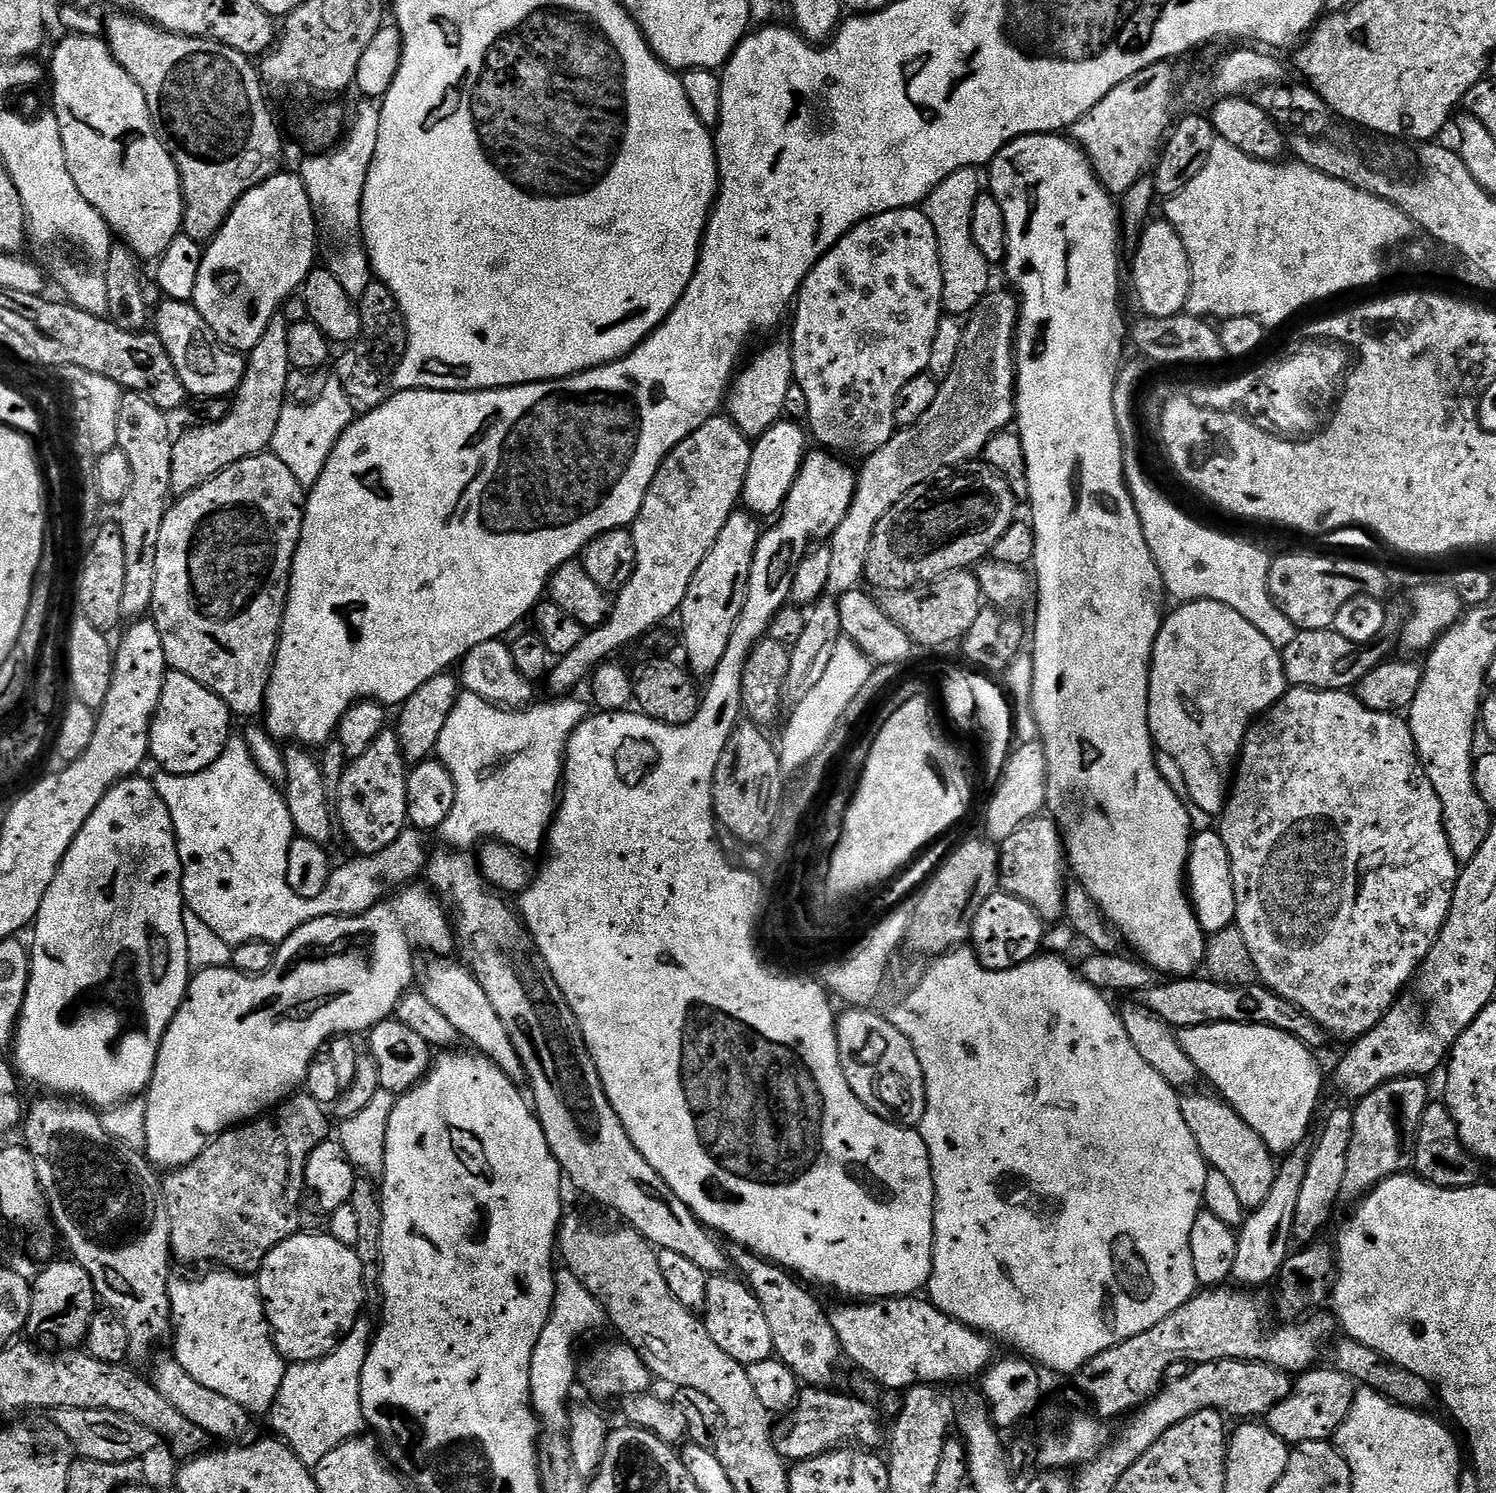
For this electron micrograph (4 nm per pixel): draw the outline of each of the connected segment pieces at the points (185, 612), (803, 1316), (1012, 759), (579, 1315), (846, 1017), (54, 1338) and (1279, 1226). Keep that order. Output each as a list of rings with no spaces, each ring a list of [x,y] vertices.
[[[271,454],[251,456],[234,462],[234,466],[222,470],[214,478],[210,478],[210,482],[179,497],[164,515],[162,530],[158,533],[158,567],[154,569],[154,602],[150,616],[156,621],[158,634],[162,634],[162,650],[166,650],[166,662],[171,671],[186,674],[194,678],[194,682],[206,686],[211,692],[221,696],[229,712],[236,718],[240,716],[256,718],[259,717],[256,715],[259,712],[261,715],[266,708],[268,679],[272,673],[272,663],[276,660],[280,627],[284,621],[284,611],[288,601],[288,583],[292,577],[292,563],[302,534],[305,499],[306,489],[298,482],[298,478],[294,478],[294,474],[290,474],[290,469],[287,468],[286,462],[282,462],[282,458]]]
[[[739,1246],[729,1247],[727,1253],[729,1261],[737,1268],[735,1271],[746,1278],[748,1287],[755,1292],[762,1306],[762,1314],[766,1314],[766,1322],[774,1338],[775,1355],[805,1385],[828,1388],[832,1371],[836,1368],[836,1360],[832,1356],[839,1357],[841,1351],[830,1331],[825,1313],[824,1316],[820,1313],[819,1302],[807,1292],[809,1289],[795,1275],[789,1274],[779,1264],[761,1260]]]
[[[1017,743],[1013,747],[999,777],[1000,785],[988,804],[987,839],[992,842],[1003,842],[1033,816],[1041,815],[1048,803],[1048,763],[1043,743]]]
[[[560,1270],[556,1273],[554,1286],[554,1306],[550,1318],[543,1327],[542,1335],[531,1354],[530,1388],[532,1409],[537,1419],[548,1431],[560,1435],[568,1429],[570,1404],[566,1400],[572,1384],[578,1378],[578,1362],[574,1360],[576,1336],[607,1321],[607,1316],[600,1301],[570,1271]]]
[[[852,1006],[844,1011],[848,1012],[841,1011],[836,1022],[836,1037],[850,1090],[882,1119],[905,1126],[919,1125],[926,1110],[926,1086],[914,1046],[887,1015],[868,1012],[872,1010],[864,1006]]]
[[[75,1258],[67,1259],[48,1262],[53,1264],[46,1265],[36,1280],[34,1276],[31,1281],[32,1301],[27,1331],[48,1332],[49,1342],[57,1344],[57,1349],[76,1350],[88,1339],[90,1322],[98,1311],[98,1297],[88,1271]]]
[[[1304,1146],[1297,1148],[1295,1152],[1287,1153],[1279,1161],[1276,1181],[1270,1188],[1269,1196],[1259,1208],[1253,1208],[1247,1213],[1238,1230],[1238,1258],[1234,1258],[1232,1271],[1232,1280],[1237,1285],[1256,1290],[1259,1284],[1272,1284],[1290,1257],[1294,1248],[1294,1214],[1298,1210],[1298,1193],[1302,1191],[1302,1181],[1306,1179],[1308,1154],[1309,1149]]]

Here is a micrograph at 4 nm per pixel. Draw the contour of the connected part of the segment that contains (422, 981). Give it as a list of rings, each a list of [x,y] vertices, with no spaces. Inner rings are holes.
[[[432,958],[428,965],[423,965],[418,976],[419,991],[424,993],[426,998],[430,998],[430,1003],[438,1010],[438,1014],[443,1014],[454,1028],[458,1030],[465,1041],[469,1040],[471,1047],[479,1055],[490,1058],[504,1071],[505,1074],[517,1086],[525,1083],[524,1064],[520,1061],[518,1050],[510,1038],[508,1028],[498,1016],[498,1010],[494,1008],[494,1002],[482,990],[482,986],[476,980],[471,967],[463,963],[455,964],[452,958]]]

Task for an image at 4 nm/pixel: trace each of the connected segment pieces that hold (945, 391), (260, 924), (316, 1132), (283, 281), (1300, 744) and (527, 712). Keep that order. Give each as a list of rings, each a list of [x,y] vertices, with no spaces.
[[[989,291],[967,317],[962,350],[958,350],[954,370],[943,377],[938,398],[934,398],[934,406],[930,406],[930,410],[926,410],[916,424],[897,430],[890,442],[882,446],[882,450],[873,452],[858,468],[856,494],[850,510],[830,537],[827,590],[817,603],[811,605],[809,612],[812,613],[796,645],[793,643],[790,648],[792,657],[786,685],[789,701],[806,698],[822,674],[826,674],[830,658],[834,658],[834,646],[842,638],[838,599],[863,583],[870,543],[882,514],[889,512],[902,497],[910,494],[914,486],[935,481],[945,470],[975,461],[983,453],[986,442],[1013,423],[1016,415],[1014,337],[1016,321],[1020,318],[1020,302],[1011,291],[1008,292]]]
[[[260,722],[245,723],[248,725],[244,728],[244,740],[233,735],[220,757],[206,766],[206,770],[198,770],[198,774],[189,776],[161,771],[160,777],[154,780],[162,802],[166,802],[166,810],[170,810],[184,871],[182,890],[187,909],[183,914],[183,926],[186,929],[189,969],[194,972],[229,967],[232,963],[232,946],[242,942],[261,940],[279,946],[283,940],[290,938],[290,934],[294,934],[294,930],[311,920],[323,916],[362,914],[381,903],[380,890],[387,880],[395,886],[411,885],[415,881],[412,879],[419,872],[421,875],[426,864],[423,848],[425,837],[406,830],[399,840],[390,842],[386,850],[373,856],[360,854],[355,857],[357,860],[348,860],[341,868],[340,865],[333,867],[330,882],[326,882],[326,890],[322,890],[318,898],[298,898],[298,894],[290,890],[290,882],[286,878],[286,858],[290,858],[290,846],[294,839],[290,810],[283,791],[268,781],[282,782],[286,778],[282,748],[263,723],[256,723]]]
[[[293,1095],[267,1114],[209,1139],[194,1162],[171,1169],[162,1183],[170,1214],[173,1257],[184,1264],[216,1265],[241,1274],[259,1273],[268,1251],[301,1231],[300,1199],[306,1196],[306,1162],[313,1150],[330,1136],[324,1112],[325,1105],[312,1096]]]
[[[281,170],[275,176],[271,176],[266,182],[262,182],[258,186],[254,186],[247,192],[241,200],[236,203],[234,210],[226,218],[224,225],[218,230],[218,234],[214,239],[207,241],[208,248],[203,252],[201,241],[190,238],[186,235],[178,235],[174,238],[174,242],[170,242],[170,246],[166,248],[160,255],[158,263],[155,265],[154,279],[158,286],[161,287],[163,295],[170,300],[187,300],[196,305],[196,309],[202,314],[204,321],[210,326],[210,330],[216,335],[217,340],[224,345],[225,348],[231,348],[240,354],[247,354],[252,351],[254,346],[258,346],[258,338],[262,338],[262,334],[266,334],[266,326],[270,326],[270,322],[283,309],[285,300],[289,296],[299,293],[304,287],[304,279],[312,273],[313,268],[317,267],[316,260],[316,220],[318,224],[318,212],[314,207],[312,200],[308,196],[306,186],[302,182],[302,178],[295,171],[287,172]]]
[[[1289,687],[1288,691],[1284,693],[1284,697],[1274,707],[1269,708],[1248,729],[1244,739],[1244,750],[1240,753],[1240,758],[1236,765],[1234,783],[1228,794],[1228,803],[1218,820],[1218,831],[1230,858],[1230,870],[1232,871],[1232,881],[1234,882],[1234,898],[1236,899],[1236,918],[1234,924],[1235,927],[1242,930],[1242,938],[1246,938],[1246,947],[1250,949],[1250,958],[1254,958],[1259,983],[1269,988],[1274,994],[1286,998],[1286,1002],[1294,1002],[1294,1006],[1298,1006],[1306,1014],[1310,1014],[1310,1018],[1314,1018],[1314,1022],[1318,1022],[1318,1026],[1322,1026],[1329,1037],[1336,1038],[1336,1036],[1341,1036],[1342,1039],[1348,1040],[1347,1042],[1355,1042],[1359,1036],[1366,1035],[1392,1009],[1392,1005],[1396,1003],[1401,993],[1407,989],[1404,987],[1410,984],[1413,977],[1419,973],[1421,964],[1430,954],[1430,950],[1434,946],[1434,942],[1438,938],[1446,918],[1450,914],[1454,890],[1460,877],[1461,865],[1457,864],[1454,854],[1450,850],[1450,842],[1444,829],[1442,802],[1438,798],[1438,794],[1434,790],[1426,770],[1420,765],[1420,756],[1416,752],[1416,743],[1410,734],[1410,726],[1407,719],[1400,714],[1370,710],[1348,690],[1342,692],[1323,692],[1317,688]]]
[[[461,691],[450,718],[446,718],[442,738],[438,738],[435,750],[435,755],[450,770],[456,791],[454,810],[450,810],[450,818],[446,818],[438,830],[438,836],[448,843],[445,845],[449,849],[472,850],[481,842],[501,840],[532,858],[539,848],[541,851],[545,847],[558,807],[568,743],[586,719],[583,702],[568,699],[572,698],[557,699],[560,700],[557,704],[536,702],[519,710],[509,710],[490,704],[473,692]]]

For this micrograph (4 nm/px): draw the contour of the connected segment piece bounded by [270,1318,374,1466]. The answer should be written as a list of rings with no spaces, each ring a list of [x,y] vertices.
[[[367,1318],[357,1320],[354,1327],[348,1331],[347,1339],[361,1340],[364,1344],[342,1342],[329,1356],[323,1356],[320,1360],[289,1363],[284,1369],[282,1386],[278,1390],[276,1401],[272,1403],[270,1419],[272,1418],[272,1424],[276,1427],[275,1435],[292,1449],[293,1454],[303,1464],[309,1466],[320,1464],[322,1458],[330,1454],[330,1450],[342,1446],[347,1440],[357,1439],[363,1433],[360,1431],[366,1428],[360,1383],[362,1382],[362,1366],[366,1366],[369,1345],[374,1339],[373,1321]]]

